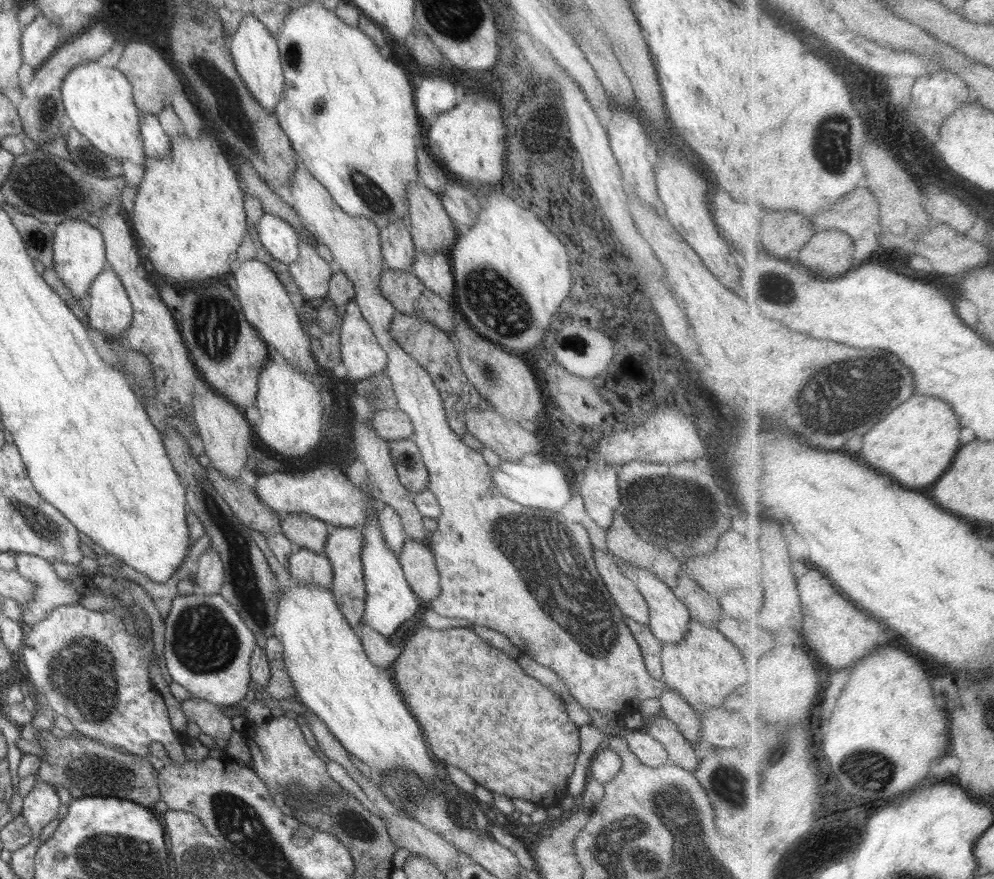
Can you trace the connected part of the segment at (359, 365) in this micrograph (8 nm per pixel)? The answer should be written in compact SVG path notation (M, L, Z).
M348 301L345 306L344 318L340 329L341 360L348 369L348 376L355 381L368 380L384 372L387 367L387 352L379 345L379 341L368 321L362 316L356 301Z

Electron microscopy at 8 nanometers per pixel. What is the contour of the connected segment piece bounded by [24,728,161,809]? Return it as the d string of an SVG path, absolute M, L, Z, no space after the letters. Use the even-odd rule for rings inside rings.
M28 728L27 730L24 730L27 734L31 735L31 739L33 739L33 734L35 734L34 740L36 740L36 743L44 749L44 756L38 756L38 759L40 759L40 768L38 768L36 774L36 782L44 782L44 783L50 783L54 788L67 788L71 794L72 797L78 798L83 796L96 796L96 797L116 797L124 800L132 800L132 802L136 802L136 804L141 804L142 806L145 806L146 808L153 808L154 804L158 802L158 800L161 800L160 796L160 790L158 786L158 771L152 767L152 764L145 758L138 755L133 754L124 754L123 752L120 752L118 749L114 749L113 747L107 747L106 745L100 744L98 741L94 741L92 739L89 739L88 737L69 737L69 738L58 738L56 737L50 730L30 730Z

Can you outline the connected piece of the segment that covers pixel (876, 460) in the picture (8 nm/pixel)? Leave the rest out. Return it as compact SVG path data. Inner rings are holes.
M914 396L908 404L902 404L884 424L878 424L868 432L865 445L858 457L864 464L876 470L884 470L894 476L906 488L922 488L938 482L959 455L962 448L962 419L942 398Z

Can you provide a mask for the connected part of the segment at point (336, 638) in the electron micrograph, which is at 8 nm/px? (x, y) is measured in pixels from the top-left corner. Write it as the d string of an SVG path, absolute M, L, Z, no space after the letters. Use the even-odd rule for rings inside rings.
M295 583L283 592L278 592L276 619L274 619L274 636L283 647L281 658L292 679L296 698L312 710L327 725L328 730L342 743L348 754L352 754L368 764L372 770L374 781L380 779L382 771L390 771L392 767L402 767L420 775L422 779L441 782L438 770L434 768L428 746L424 742L424 734L420 724L404 702L401 692L392 679L391 670L376 667L366 656L357 629L350 626L344 613L336 605L336 599L328 587L300 585Z

